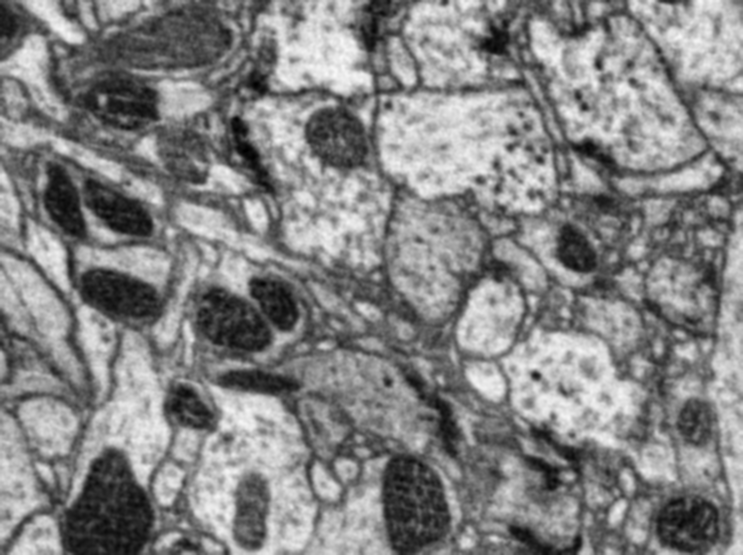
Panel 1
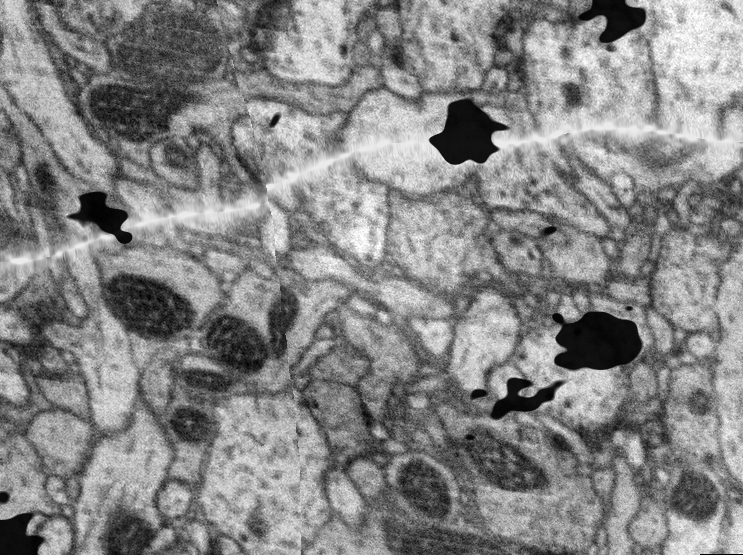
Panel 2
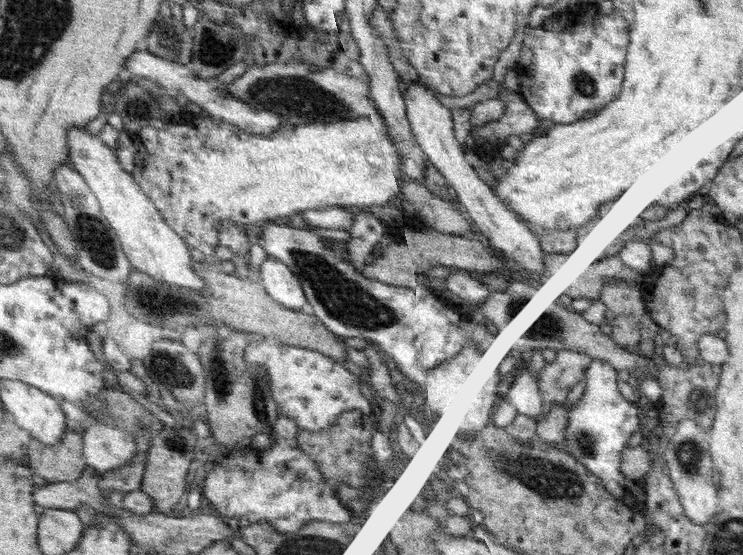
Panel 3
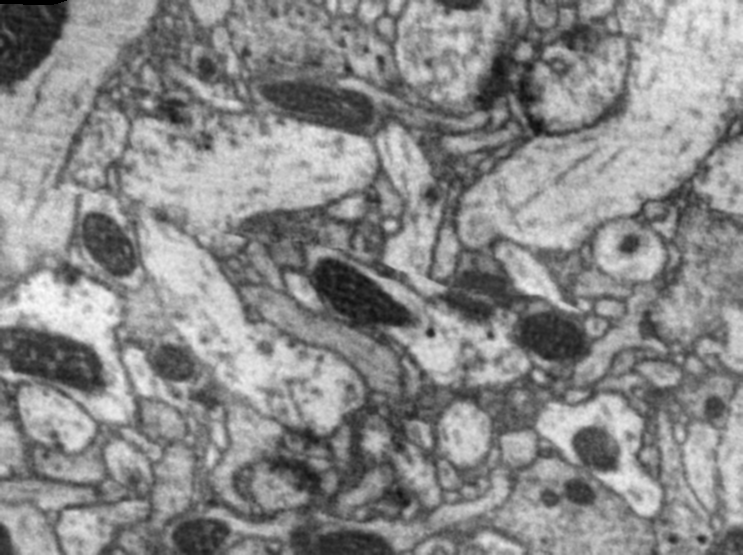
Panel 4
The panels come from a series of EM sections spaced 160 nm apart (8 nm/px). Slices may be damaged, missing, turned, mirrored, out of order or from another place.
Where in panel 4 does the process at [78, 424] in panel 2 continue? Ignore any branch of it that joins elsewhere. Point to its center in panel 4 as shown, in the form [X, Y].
[88, 468]

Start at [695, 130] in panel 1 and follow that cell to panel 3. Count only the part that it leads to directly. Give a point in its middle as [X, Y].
[574, 64]

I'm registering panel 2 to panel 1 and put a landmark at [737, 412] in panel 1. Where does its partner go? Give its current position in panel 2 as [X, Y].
[742, 404]

